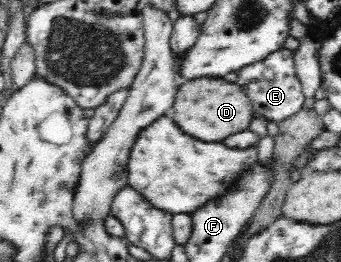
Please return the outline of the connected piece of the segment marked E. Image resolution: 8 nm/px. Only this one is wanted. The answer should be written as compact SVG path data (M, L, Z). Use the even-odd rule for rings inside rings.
M277 49L275 52L271 52L265 60L244 66L241 70L238 70L237 74L236 82L243 87L247 96L249 96L255 115L263 116L277 124L301 110L304 92L300 78L296 73L294 51L291 49Z

